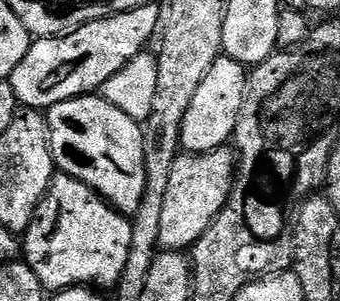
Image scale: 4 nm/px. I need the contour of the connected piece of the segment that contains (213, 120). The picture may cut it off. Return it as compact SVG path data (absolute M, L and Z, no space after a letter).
M226 56L219 57L213 68L205 72L205 80L201 80L201 88L197 88L193 95L193 104L189 104L189 112L185 112L185 120L181 124L179 140L186 153L207 154L226 147L232 141L245 104L248 77L248 67Z

